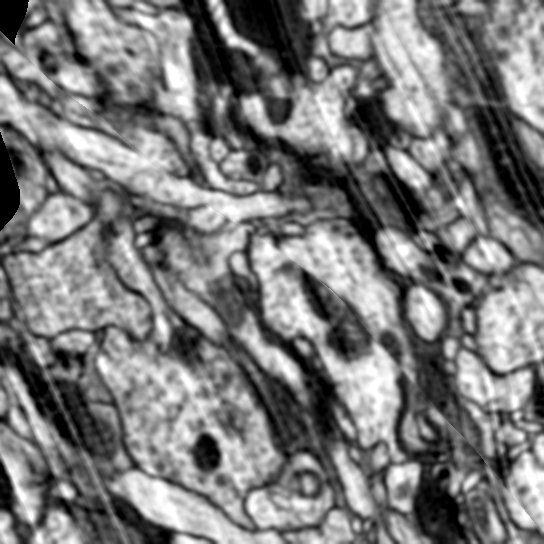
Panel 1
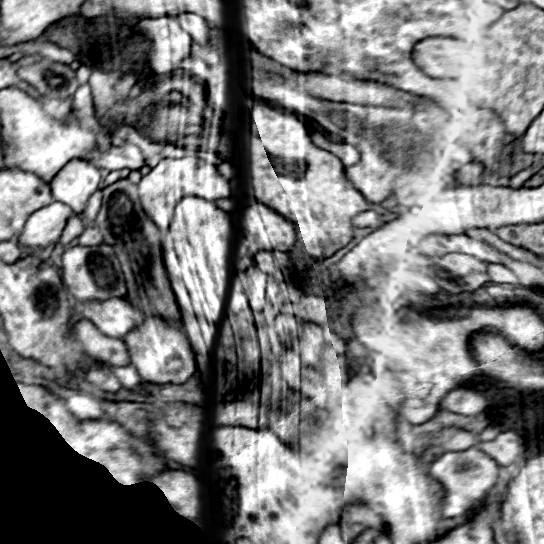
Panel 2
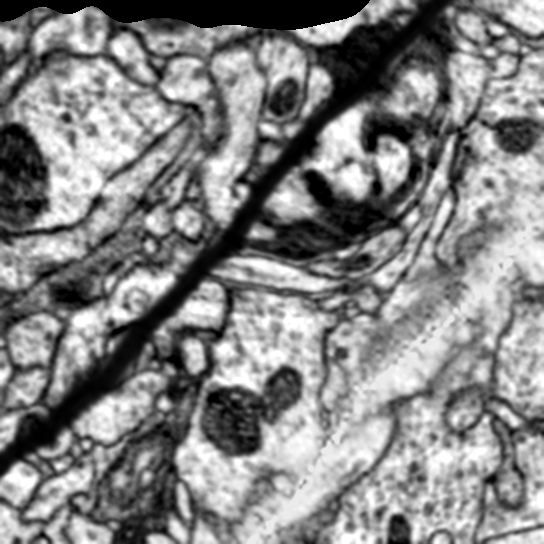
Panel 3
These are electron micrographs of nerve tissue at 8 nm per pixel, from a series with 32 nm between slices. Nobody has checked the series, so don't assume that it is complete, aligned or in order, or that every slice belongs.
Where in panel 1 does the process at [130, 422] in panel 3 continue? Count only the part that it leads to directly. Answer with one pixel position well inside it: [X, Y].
[509, 393]

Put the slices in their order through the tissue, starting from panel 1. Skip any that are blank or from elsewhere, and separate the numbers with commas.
1, 2, 3

